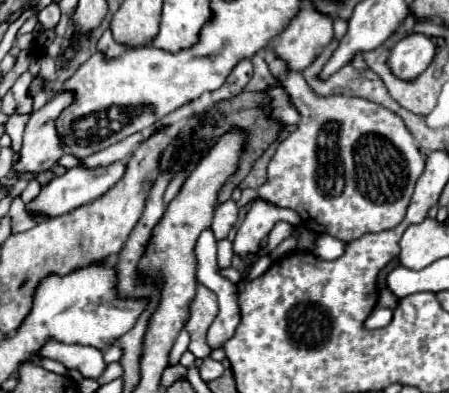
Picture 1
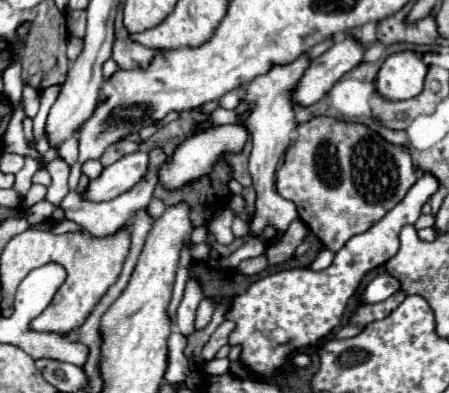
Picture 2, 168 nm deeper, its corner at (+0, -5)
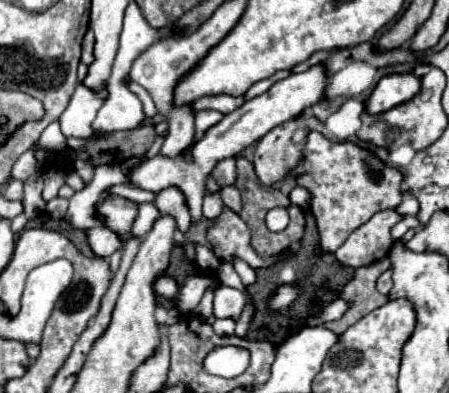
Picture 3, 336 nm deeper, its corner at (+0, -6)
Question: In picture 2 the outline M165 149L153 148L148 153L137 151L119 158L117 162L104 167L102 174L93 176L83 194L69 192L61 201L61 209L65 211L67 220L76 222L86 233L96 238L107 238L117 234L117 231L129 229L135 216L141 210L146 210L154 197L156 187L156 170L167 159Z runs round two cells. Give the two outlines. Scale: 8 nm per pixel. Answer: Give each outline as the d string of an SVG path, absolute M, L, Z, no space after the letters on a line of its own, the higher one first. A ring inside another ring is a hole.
M161 147L153 148L148 152L150 158L149 173L145 175L145 179L138 182L129 192L117 196L109 201L93 202L84 198L83 194L78 192L69 192L65 195L65 199L61 201L61 209L65 211L67 220L76 222L78 226L83 227L86 233L89 233L96 238L107 238L117 234L117 231L129 229L135 216L141 210L146 210L149 202L154 197L154 188L156 187L157 175L156 170L161 166L161 163L167 159L165 149Z
M137 151L127 154L104 167L101 175L91 177L83 196L93 202L117 198L145 179L145 175L149 173L149 165L148 153Z

